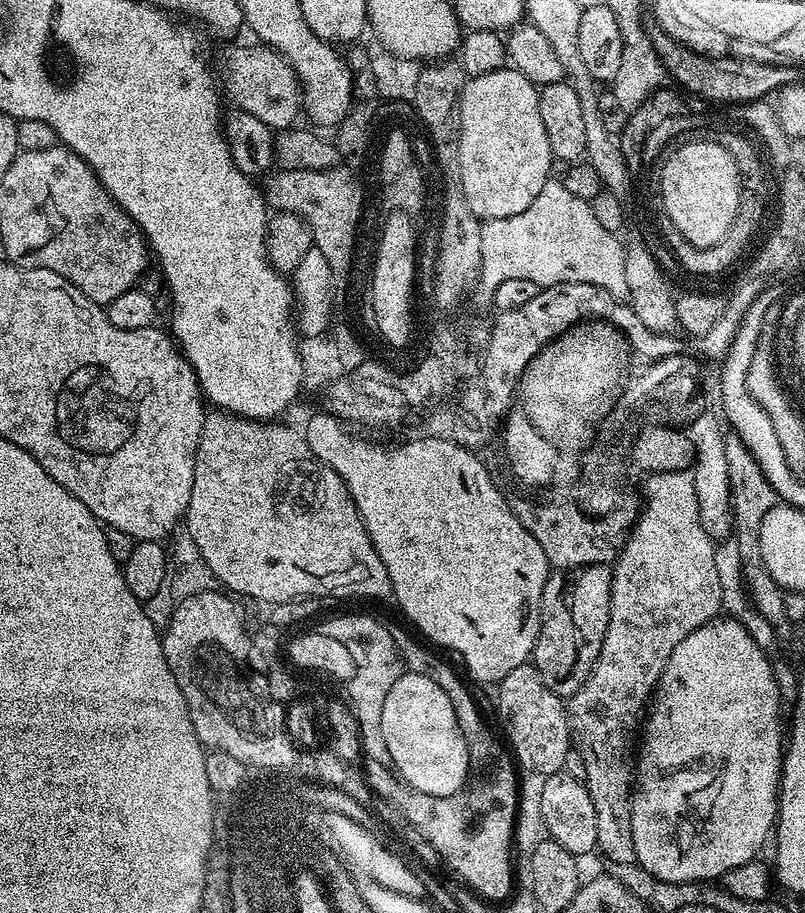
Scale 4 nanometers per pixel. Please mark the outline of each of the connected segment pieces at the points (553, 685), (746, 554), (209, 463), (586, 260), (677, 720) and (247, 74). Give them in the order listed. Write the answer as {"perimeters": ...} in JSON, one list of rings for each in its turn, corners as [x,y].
{"perimeters":[[[[553,571],[548,577],[546,586],[542,586],[540,629],[530,657],[531,663],[536,665],[538,674],[542,674],[542,682],[546,682],[546,686],[550,686],[550,690],[554,690],[554,694],[558,694],[561,698],[574,695],[577,688],[581,688],[588,675],[592,673],[589,651],[584,649],[568,605],[570,580],[564,576],[567,575],[563,571]]],[[[728,437],[726,466],[730,470],[730,490],[732,491],[732,520],[736,545],[738,546],[738,558],[740,559],[740,575],[744,578],[744,587],[750,597],[753,608],[757,608],[768,620],[773,622],[783,621],[785,589],[770,578],[770,570],[766,570],[766,562],[762,562],[762,546],[760,535],[762,534],[762,518],[778,502],[774,486],[763,473],[762,466],[753,462],[749,453],[744,452],[736,437]]],[[[212,410],[204,417],[202,434],[196,451],[194,462],[194,486],[190,490],[190,502],[186,513],[186,535],[198,546],[206,566],[210,566],[213,577],[225,584],[229,593],[241,592],[252,600],[265,600],[268,606],[284,606],[288,600],[300,597],[323,598],[322,596],[392,596],[390,574],[386,574],[386,566],[382,566],[382,558],[374,550],[370,538],[366,534],[366,526],[358,514],[352,501],[352,495],[346,490],[344,480],[329,464],[322,463],[314,450],[306,442],[303,431],[287,428],[284,422],[265,422],[263,420],[247,420],[245,416],[235,416],[233,412]]],[[[550,178],[546,186],[542,186],[542,194],[522,210],[522,214],[514,214],[510,218],[498,218],[487,221],[481,230],[481,266],[479,279],[488,290],[494,290],[506,278],[526,278],[530,282],[547,286],[549,284],[569,284],[570,282],[586,282],[606,290],[615,300],[627,301],[628,288],[626,278],[629,274],[629,257],[625,245],[617,233],[606,230],[594,218],[594,210],[589,201],[574,198],[570,190],[559,179]]],[[[717,618],[698,626],[670,654],[666,670],[656,683],[656,690],[650,697],[646,709],[646,719],[642,724],[642,739],[638,744],[638,759],[634,764],[634,791],[632,794],[632,813],[630,830],[634,834],[635,863],[640,864],[654,878],[675,884],[695,884],[697,882],[716,882],[724,877],[726,870],[742,866],[761,855],[760,847],[769,843],[776,826],[776,809],[780,799],[780,770],[782,767],[782,732],[780,736],[780,688],[774,678],[773,661],[768,661],[769,653],[750,638],[744,627],[731,618]]],[[[261,44],[253,45],[236,46],[225,54],[225,95],[230,96],[239,111],[253,114],[254,118],[261,119],[273,131],[293,127],[303,107],[303,92],[296,71],[289,66],[283,55],[272,48]]]]}

